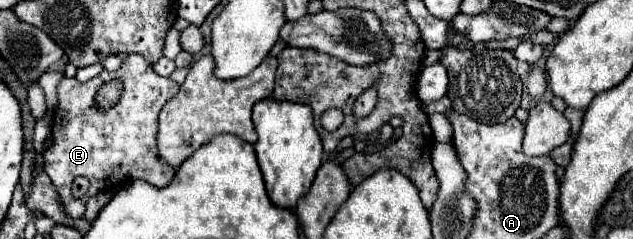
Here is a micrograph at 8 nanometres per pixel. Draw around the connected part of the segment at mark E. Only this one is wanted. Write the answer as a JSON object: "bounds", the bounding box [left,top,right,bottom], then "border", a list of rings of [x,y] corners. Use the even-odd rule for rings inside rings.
{"bounds":[43,54,179,220],"border":[[[129,54],[117,72],[103,70],[89,82],[77,82],[63,78],[57,86],[59,106],[53,114],[53,144],[43,154],[43,170],[51,178],[59,202],[69,218],[81,220],[85,216],[85,204],[97,192],[113,192],[133,180],[145,180],[157,188],[167,186],[175,170],[157,152],[157,122],[159,110],[179,92],[179,84],[171,78],[159,76],[151,64],[139,56]],[[121,80],[123,92],[113,108],[95,108],[97,90],[111,82]],[[77,176],[85,176],[91,188],[85,196],[73,198],[71,184]]]}

